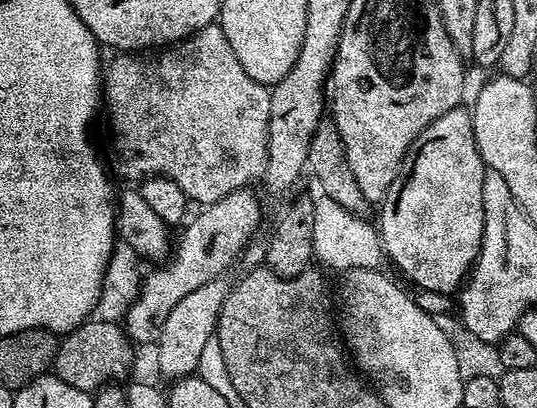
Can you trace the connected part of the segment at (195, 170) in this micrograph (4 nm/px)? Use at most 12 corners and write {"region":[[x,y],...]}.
{"region":[[212,23],[104,68],[118,168],[265,177],[271,89]]}

